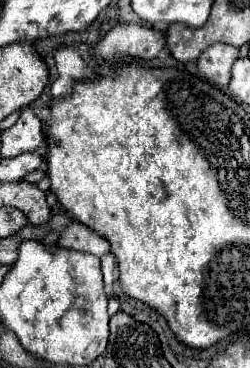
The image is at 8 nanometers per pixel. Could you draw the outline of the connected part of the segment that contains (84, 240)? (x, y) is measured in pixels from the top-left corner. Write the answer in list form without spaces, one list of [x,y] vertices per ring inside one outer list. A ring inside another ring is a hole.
[[[74,221],[68,225],[68,229],[60,235],[58,241],[60,247],[64,249],[74,249],[74,251],[82,251],[82,253],[92,253],[96,257],[102,257],[110,251],[110,243],[98,235],[96,231],[92,231],[90,227]]]

